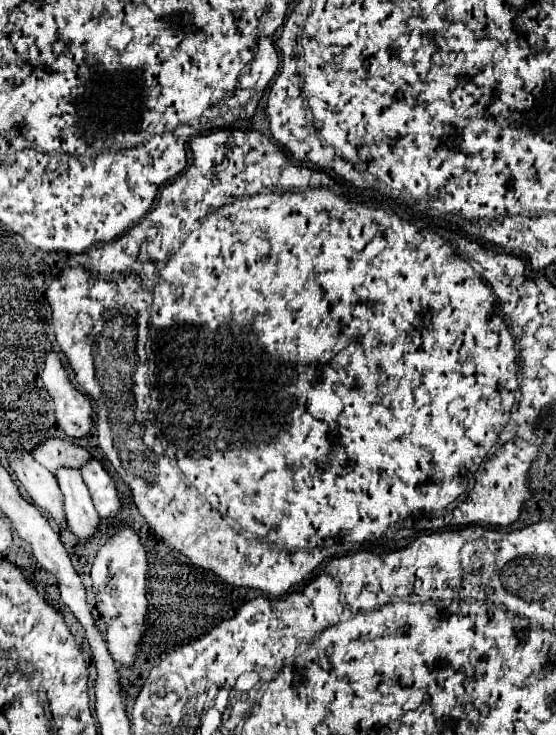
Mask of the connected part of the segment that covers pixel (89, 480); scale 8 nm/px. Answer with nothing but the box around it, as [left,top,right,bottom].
[82,459,120,523]

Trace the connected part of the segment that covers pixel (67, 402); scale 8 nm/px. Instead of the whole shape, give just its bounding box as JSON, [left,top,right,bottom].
[42,353,94,443]

